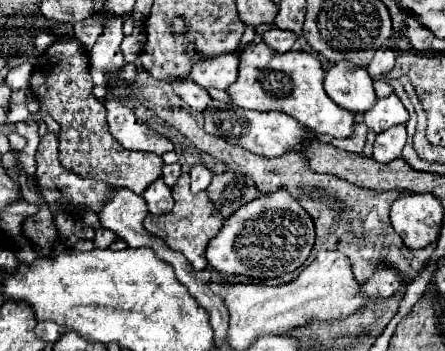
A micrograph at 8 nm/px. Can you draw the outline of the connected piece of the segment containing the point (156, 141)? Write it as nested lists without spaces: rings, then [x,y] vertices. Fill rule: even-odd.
[[[102,101],[106,107],[106,121],[110,135],[124,147],[134,151],[150,151],[162,155],[172,151],[172,143],[140,121],[126,105],[118,101]]]

